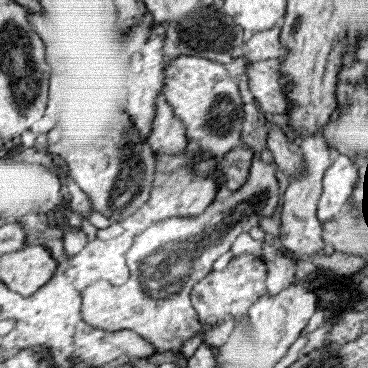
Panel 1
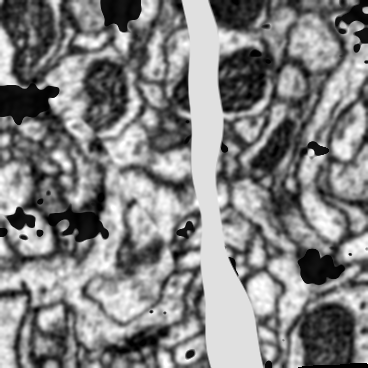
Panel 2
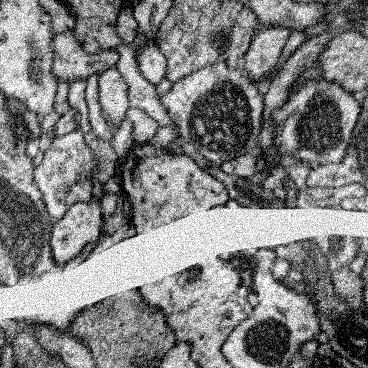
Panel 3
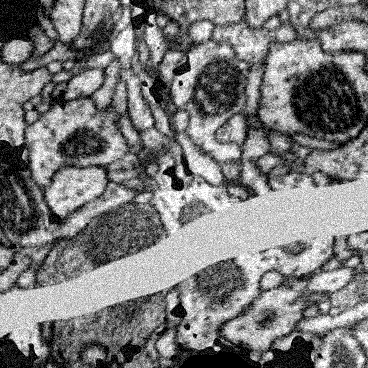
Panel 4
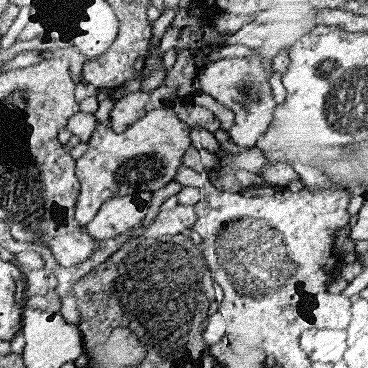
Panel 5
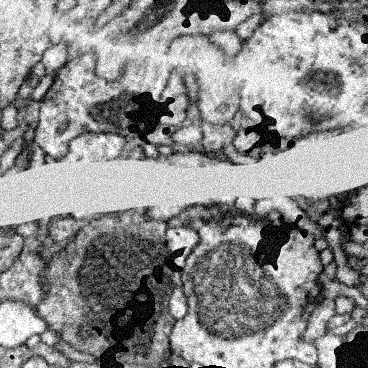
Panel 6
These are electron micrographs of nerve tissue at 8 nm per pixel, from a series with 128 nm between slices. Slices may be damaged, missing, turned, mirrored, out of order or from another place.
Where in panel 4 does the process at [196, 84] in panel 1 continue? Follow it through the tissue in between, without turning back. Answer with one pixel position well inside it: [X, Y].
[207, 78]

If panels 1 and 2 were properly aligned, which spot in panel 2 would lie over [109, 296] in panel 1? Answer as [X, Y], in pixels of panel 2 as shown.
[92, 286]

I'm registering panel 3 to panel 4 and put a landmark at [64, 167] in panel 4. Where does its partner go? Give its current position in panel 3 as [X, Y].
[73, 195]

